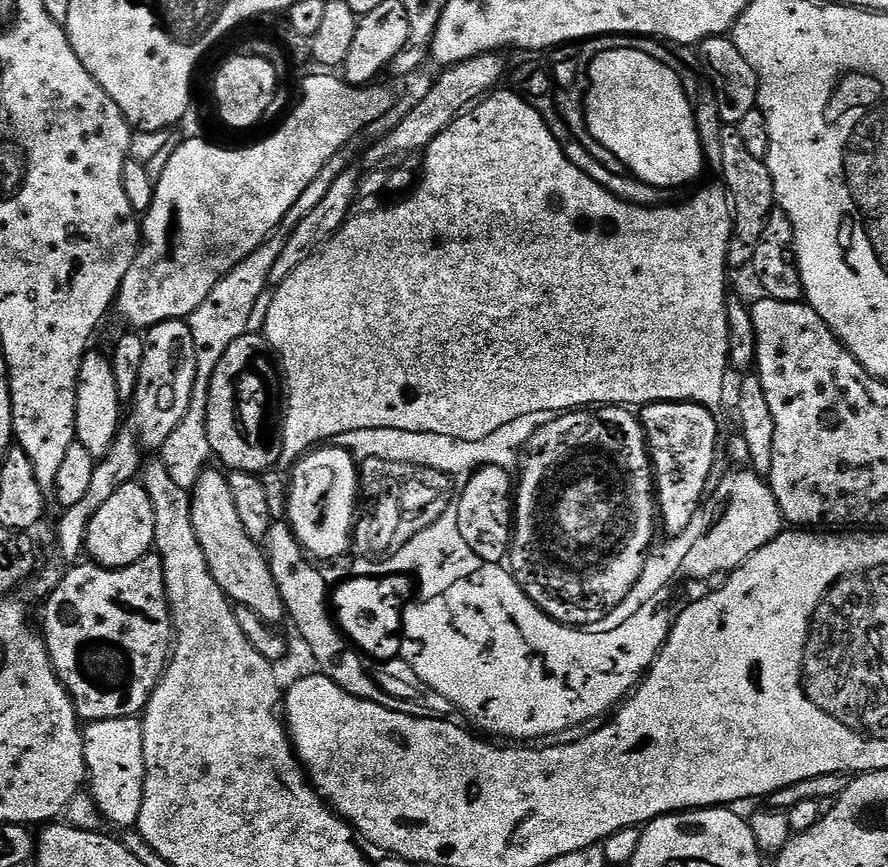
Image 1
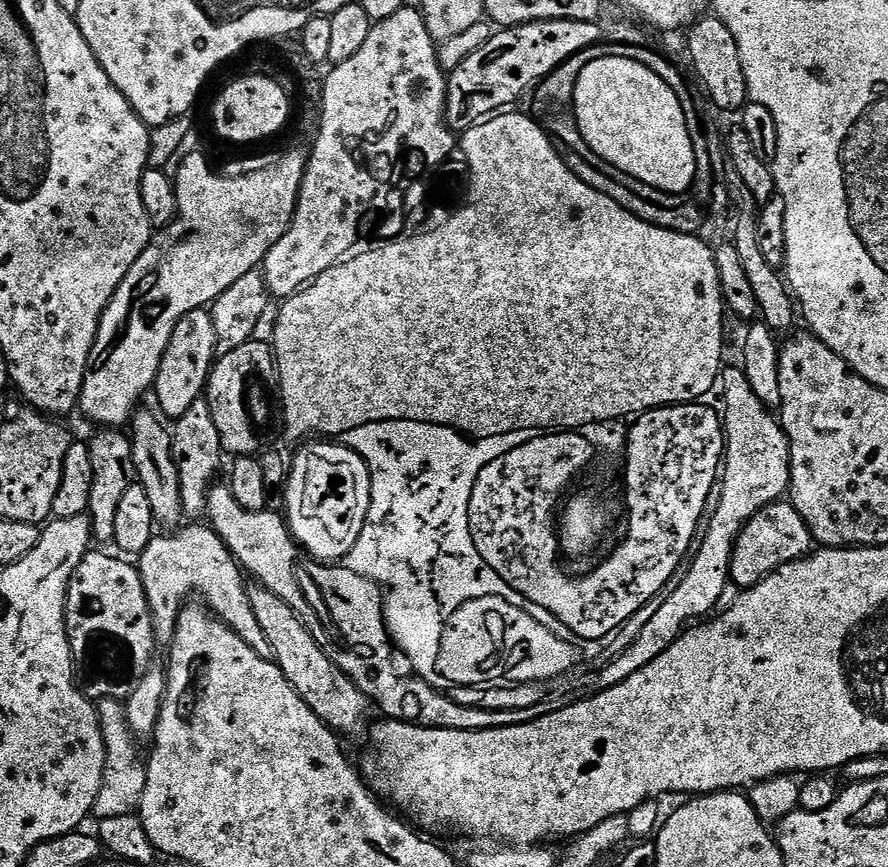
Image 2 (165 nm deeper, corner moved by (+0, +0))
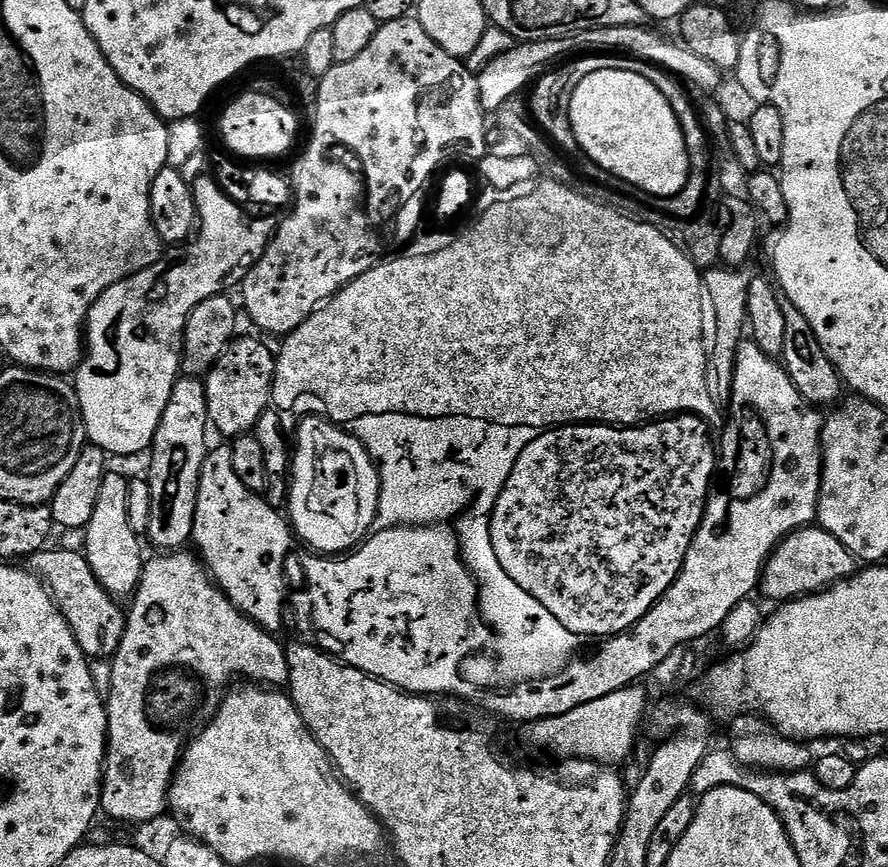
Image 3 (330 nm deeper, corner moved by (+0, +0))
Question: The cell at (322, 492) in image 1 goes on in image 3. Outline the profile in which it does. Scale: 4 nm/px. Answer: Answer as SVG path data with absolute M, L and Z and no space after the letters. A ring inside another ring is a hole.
M318 414L301 422L294 442L288 495L290 494L289 517L295 533L303 543L318 550L336 553L354 545L362 536L364 528L368 527L368 520L372 518L372 504L376 503L377 470L372 466L373 460L368 449L348 431Z

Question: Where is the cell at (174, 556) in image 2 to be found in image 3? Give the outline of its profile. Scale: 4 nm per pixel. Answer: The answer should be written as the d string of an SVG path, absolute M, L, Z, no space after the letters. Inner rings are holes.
M177 551L169 554L158 554L156 558L147 559L140 575L140 584L131 597L132 609L126 612L126 627L122 634L122 642L118 646L116 655L111 657L113 681L110 683L110 692L106 697L108 709L108 751L104 765L104 778L100 785L100 808L112 820L120 824L148 824L156 820L160 815L165 815L168 808L168 790L172 786L172 778L176 775L176 767L180 765L180 757L184 755L186 745L190 737L197 731L198 726L205 723L206 718L211 717L215 709L220 707L221 700L226 695L228 683L235 676L249 676L249 681L260 686L284 686L288 683L288 654L285 645L276 641L277 637L271 632L264 631L251 620L240 615L231 604L228 603L223 592L216 587L212 577L208 575L203 563L195 556L188 555L185 551Z

